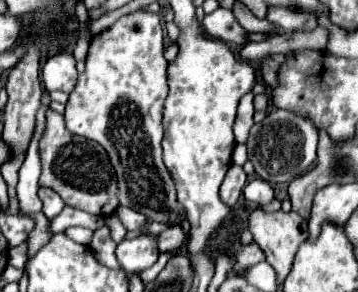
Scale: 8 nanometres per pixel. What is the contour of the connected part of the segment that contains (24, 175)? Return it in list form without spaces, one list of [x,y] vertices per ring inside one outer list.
[[[41,103],[37,109],[37,121],[35,121],[35,133],[31,139],[31,145],[27,149],[27,159],[19,169],[19,185],[17,185],[17,197],[21,203],[23,211],[37,213],[43,209],[43,201],[39,199],[39,173],[41,173],[41,163],[39,163],[39,137],[45,131],[45,111],[49,105]]]

